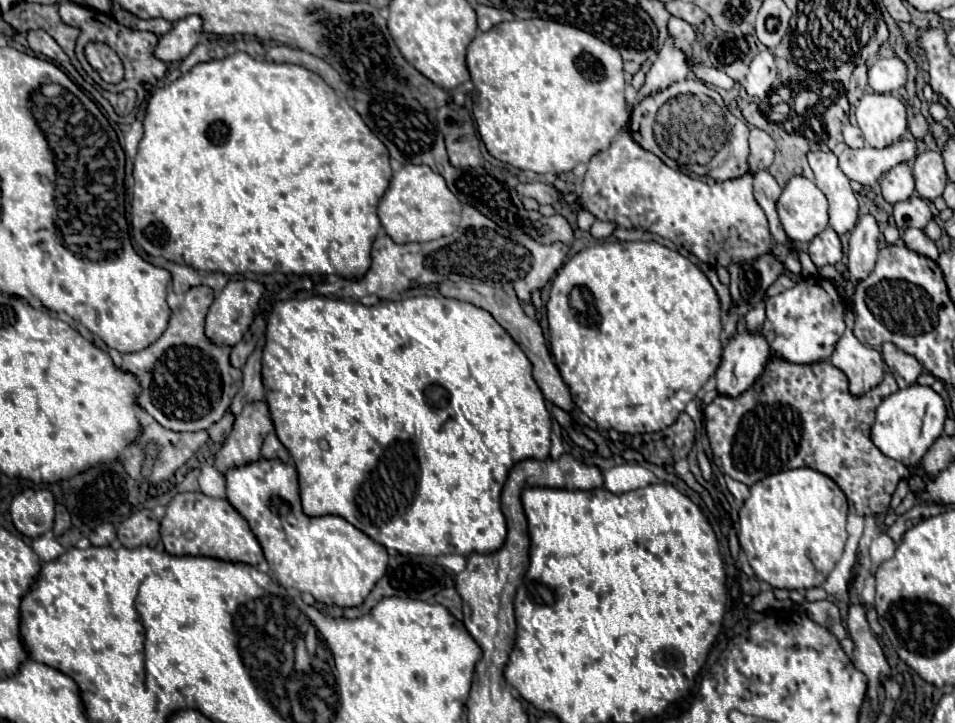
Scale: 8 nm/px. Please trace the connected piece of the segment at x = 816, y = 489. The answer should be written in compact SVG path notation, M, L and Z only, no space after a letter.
M810 467L788 469L768 475L750 487L750 497L744 501L740 509L738 541L758 579L778 589L804 591L820 587L826 581L828 573L832 571L834 563L842 557L848 539L846 515L848 515L846 495L828 475L814 471Z

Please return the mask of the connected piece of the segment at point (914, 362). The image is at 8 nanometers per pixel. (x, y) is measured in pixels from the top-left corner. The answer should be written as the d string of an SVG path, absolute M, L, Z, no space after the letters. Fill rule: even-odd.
M884 343L882 345L882 357L884 357L888 369L892 371L892 375L900 383L904 381L906 385L912 385L912 383L916 383L918 375L922 373L920 361L914 355L898 349L894 343Z

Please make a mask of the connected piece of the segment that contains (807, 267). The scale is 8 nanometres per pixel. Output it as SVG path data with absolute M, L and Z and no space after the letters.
M800 253L798 259L800 259L800 263L802 263L802 275L804 275L804 279L808 279L808 277L816 277L816 275L818 275L816 265L812 263L812 259L810 259L806 253Z

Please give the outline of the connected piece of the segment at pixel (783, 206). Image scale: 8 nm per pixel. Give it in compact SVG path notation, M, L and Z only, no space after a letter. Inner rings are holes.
M802 175L788 181L776 207L786 235L796 243L808 243L828 227L828 201L824 193Z

